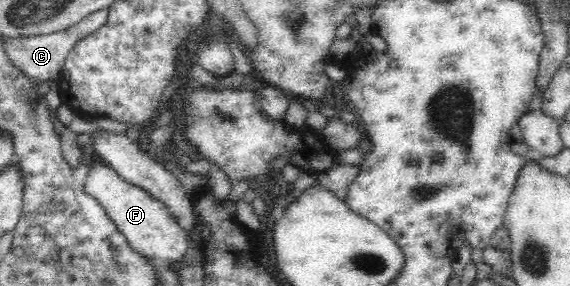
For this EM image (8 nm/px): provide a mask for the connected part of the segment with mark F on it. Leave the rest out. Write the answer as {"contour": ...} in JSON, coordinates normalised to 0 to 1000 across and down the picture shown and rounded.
{"contour":[[[177,559],[158,570],[146,654],[153,682],[174,703],[174,717],[181,724],[188,759],[195,766],[195,776],[202,780],[202,794],[209,801],[209,811],[216,815],[216,832],[223,836],[226,864],[237,874],[237,885],[293,930],[319,909],[333,846],[332,811],[312,780],[312,769],[300,748],[296,724],[288,706],[282,706],[275,689],[265,685],[254,661],[212,626],[191,577],[177,566]]]}

